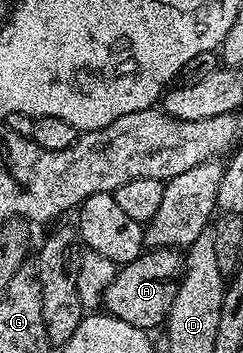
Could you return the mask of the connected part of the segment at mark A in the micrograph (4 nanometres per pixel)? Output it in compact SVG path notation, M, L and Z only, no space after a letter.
M148 249L137 260L122 263L116 269L113 284L105 288L102 309L117 320L125 320L125 324L133 324L133 328L151 332L154 326L162 327L183 278L183 260L178 249Z

